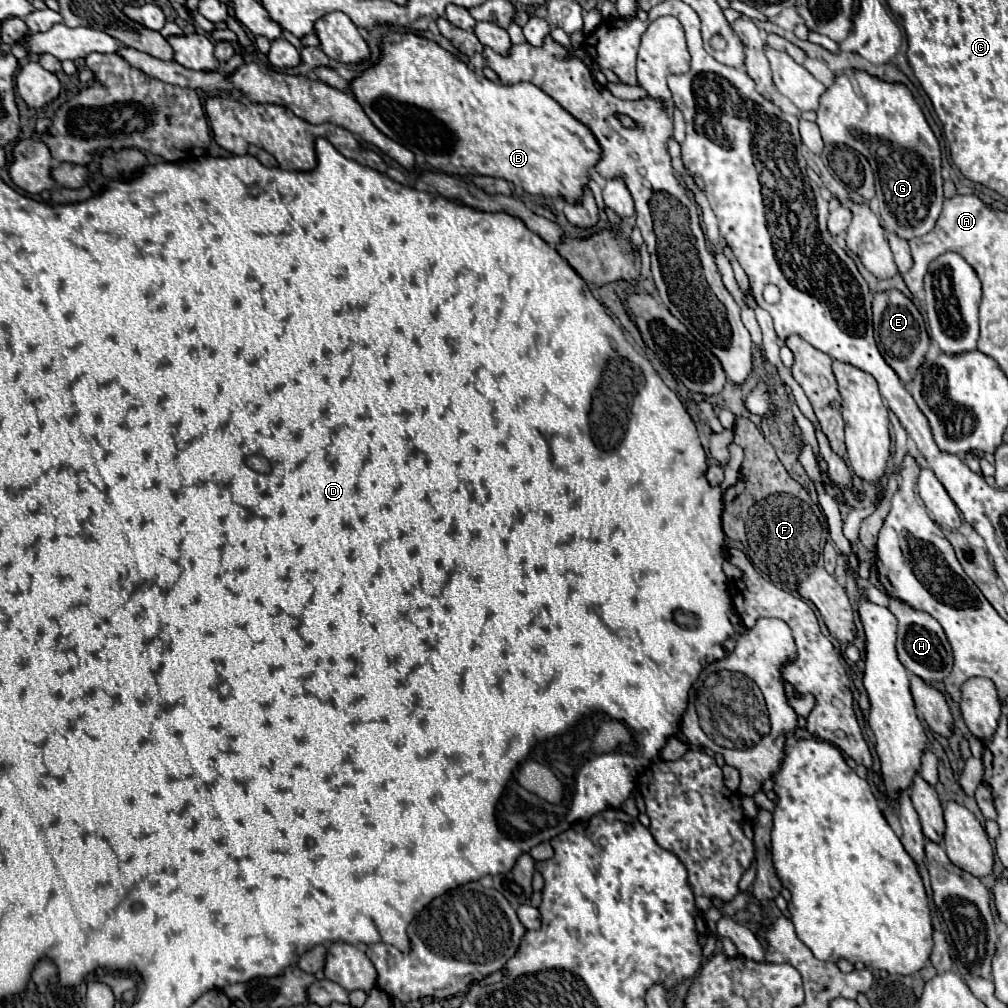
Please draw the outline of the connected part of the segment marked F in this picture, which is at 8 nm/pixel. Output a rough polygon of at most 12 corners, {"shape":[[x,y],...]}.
{"shape":[[747,418],[723,530],[839,642],[853,608],[825,572],[826,522]]}

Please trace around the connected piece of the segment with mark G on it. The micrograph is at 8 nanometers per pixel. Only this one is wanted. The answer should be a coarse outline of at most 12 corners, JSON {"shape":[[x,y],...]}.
{"shape":[[865,70],[821,94],[823,142],[869,160],[905,240],[945,200],[941,150],[905,84]]}

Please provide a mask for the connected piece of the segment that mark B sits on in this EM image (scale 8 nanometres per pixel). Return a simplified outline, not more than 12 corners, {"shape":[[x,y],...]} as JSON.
{"shape":[[387,32],[349,90],[447,174],[575,202],[601,156],[529,82]]}

